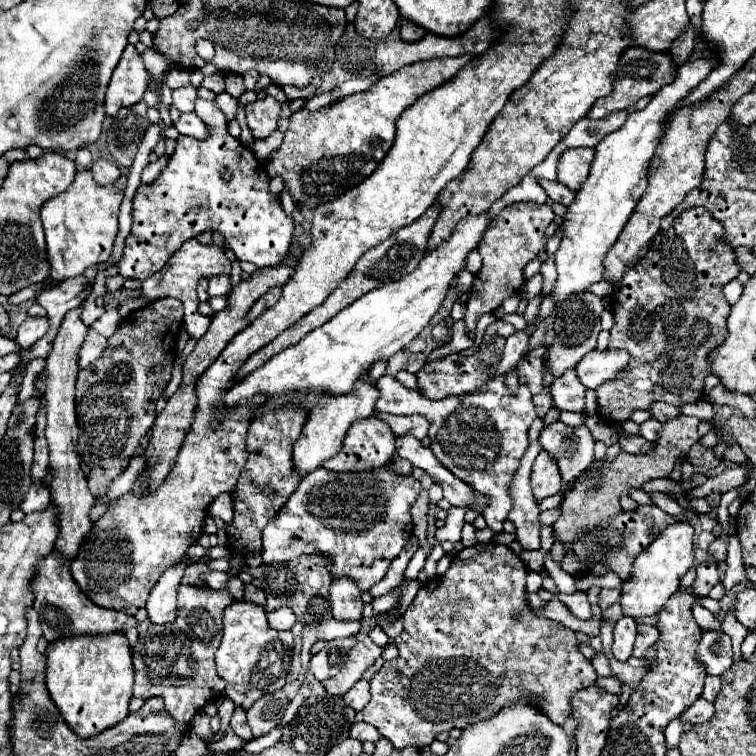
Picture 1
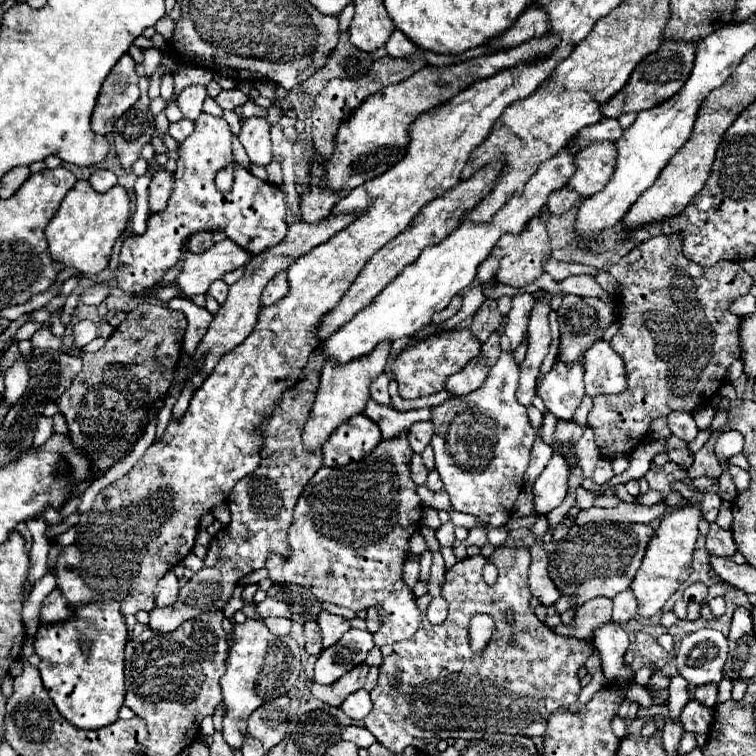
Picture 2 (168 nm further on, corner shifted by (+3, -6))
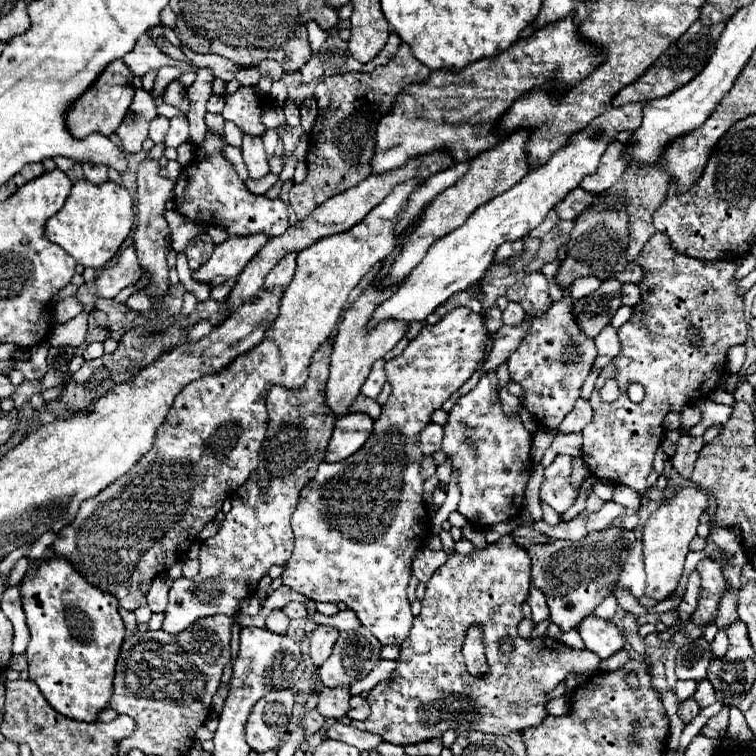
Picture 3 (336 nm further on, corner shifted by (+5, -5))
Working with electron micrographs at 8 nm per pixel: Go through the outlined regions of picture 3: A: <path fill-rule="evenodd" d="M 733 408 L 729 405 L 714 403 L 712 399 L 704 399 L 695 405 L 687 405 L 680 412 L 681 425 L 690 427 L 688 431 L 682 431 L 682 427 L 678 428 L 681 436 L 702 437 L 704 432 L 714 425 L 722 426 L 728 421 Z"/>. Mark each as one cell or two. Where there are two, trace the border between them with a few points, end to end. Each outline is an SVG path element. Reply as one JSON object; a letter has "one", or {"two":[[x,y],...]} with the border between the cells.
{"A":{"two":[[697,404],[697,408],[700,411],[700,419],[690,427]]}}

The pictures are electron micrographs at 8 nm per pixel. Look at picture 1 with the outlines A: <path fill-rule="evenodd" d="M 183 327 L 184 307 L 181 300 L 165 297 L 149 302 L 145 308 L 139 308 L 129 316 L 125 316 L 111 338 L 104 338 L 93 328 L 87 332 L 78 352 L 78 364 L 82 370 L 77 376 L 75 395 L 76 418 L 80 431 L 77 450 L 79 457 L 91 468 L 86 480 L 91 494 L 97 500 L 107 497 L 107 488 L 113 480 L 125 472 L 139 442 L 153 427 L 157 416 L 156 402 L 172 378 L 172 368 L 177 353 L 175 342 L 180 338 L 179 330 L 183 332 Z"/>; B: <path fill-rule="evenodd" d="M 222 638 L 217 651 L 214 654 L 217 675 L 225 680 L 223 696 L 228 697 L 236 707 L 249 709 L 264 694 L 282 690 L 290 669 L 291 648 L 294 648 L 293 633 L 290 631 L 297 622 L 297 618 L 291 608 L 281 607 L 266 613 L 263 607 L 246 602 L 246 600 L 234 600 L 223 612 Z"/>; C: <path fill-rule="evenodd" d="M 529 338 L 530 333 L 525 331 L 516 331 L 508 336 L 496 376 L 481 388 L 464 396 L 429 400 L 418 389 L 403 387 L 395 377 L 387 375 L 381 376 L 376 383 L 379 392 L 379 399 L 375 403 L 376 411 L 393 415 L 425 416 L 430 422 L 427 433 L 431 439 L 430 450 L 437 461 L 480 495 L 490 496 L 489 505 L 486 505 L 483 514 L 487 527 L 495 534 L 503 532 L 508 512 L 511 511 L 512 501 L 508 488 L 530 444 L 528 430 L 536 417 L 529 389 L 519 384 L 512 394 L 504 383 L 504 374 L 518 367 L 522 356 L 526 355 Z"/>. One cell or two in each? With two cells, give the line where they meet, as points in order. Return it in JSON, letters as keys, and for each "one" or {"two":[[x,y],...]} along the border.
{"A":{"two":[[108,339],[100,355],[86,367],[81,368]]},"B":{"two":[[266,613],[267,623],[270,627],[289,631]]},"C":"one"}

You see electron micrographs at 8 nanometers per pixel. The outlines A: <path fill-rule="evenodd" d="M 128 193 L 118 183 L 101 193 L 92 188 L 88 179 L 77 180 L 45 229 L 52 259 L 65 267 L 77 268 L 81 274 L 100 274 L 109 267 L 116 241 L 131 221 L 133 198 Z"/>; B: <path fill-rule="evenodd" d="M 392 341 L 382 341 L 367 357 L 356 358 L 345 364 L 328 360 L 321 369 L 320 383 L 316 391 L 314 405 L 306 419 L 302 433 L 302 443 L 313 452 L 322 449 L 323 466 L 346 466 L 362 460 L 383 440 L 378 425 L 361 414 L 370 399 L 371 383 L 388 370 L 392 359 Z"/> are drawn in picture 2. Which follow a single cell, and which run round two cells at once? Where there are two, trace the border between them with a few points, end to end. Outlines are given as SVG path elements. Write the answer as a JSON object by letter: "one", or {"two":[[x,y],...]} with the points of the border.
{"A":"one","B":{"two":[[360,413],[356,413],[344,421],[325,440],[321,448]]}}

